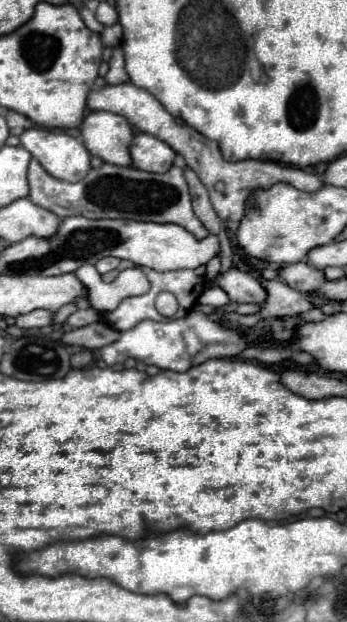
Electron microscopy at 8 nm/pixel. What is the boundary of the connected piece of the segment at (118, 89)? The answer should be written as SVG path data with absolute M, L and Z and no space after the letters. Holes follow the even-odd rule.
M131 82L117 84L117 86L107 84L101 90L93 90L87 98L87 106L91 110L107 110L107 112L125 116L135 128L167 142L177 154L181 154L185 158L187 166L201 178L201 182L209 190L209 198L211 198L211 204L215 208L217 216L221 218L225 228L229 228L231 232L235 232L239 228L239 222L247 208L247 200L257 190L267 190L279 182L287 182L303 192L315 192L315 190L323 188L323 182L315 174L309 174L301 168L293 168L293 166L285 166L285 164L277 164L277 162L261 162L261 160L241 160L241 162L223 160L215 142L211 142L209 138L205 138L203 134L195 132L193 128L189 128L185 124L177 124L175 118L149 92L133 86ZM215 182L225 182L225 192L217 192Z

